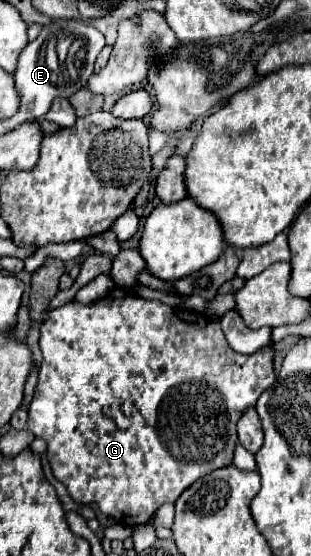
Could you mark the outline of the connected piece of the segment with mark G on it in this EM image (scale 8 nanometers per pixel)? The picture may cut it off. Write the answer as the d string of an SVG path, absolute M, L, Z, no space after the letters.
M111 289L105 297L91 305L81 305L77 301L65 303L63 307L57 307L49 313L49 317L41 325L41 339L39 347L43 353L41 369L39 369L39 379L37 387L29 405L29 421L27 429L33 431L37 437L47 441L47 455L49 463L53 469L53 475L67 487L69 495L73 501L83 503L83 505L97 505L103 515L113 517L121 525L137 527L143 523L149 523L149 519L155 515L155 511L163 503L175 503L179 495L193 485L197 479L203 475L227 467L233 463L233 451L237 445L237 421L245 413L247 407L255 407L259 395L275 381L275 369L273 369L273 359L275 359L275 349L273 345L261 347L253 355L239 355L231 351L221 325L217 321L211 321L203 317L201 313L193 311L183 311L169 307L161 301L149 301L135 297L135 293L125 291L125 289Z

